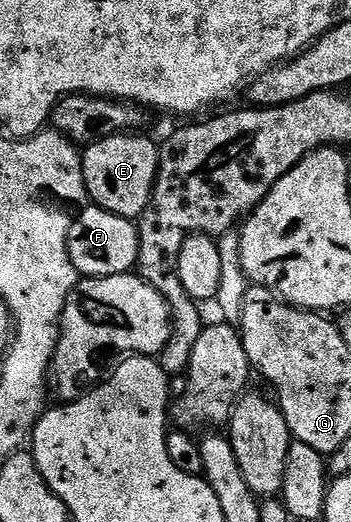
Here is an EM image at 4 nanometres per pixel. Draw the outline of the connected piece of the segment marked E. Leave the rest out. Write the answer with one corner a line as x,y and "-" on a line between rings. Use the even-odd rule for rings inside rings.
117,135
93,141
83,150
84,178
91,204
119,217
138,219
146,211
160,170
159,144
140,135

